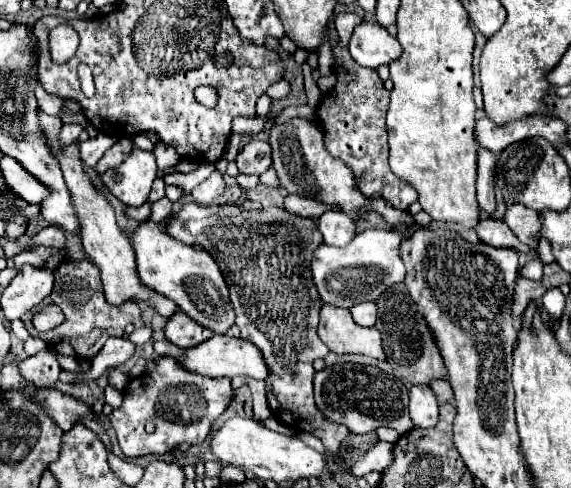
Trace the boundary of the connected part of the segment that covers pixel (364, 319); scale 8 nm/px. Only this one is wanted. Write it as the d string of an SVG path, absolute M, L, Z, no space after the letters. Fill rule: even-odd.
M369 301L369 303L359 303L359 305L355 305L355 307L351 309L351 315L353 315L355 323L359 323L359 325L363 325L363 327L371 327L371 325L375 325L375 321L377 321L377 305L375 305L373 301Z

